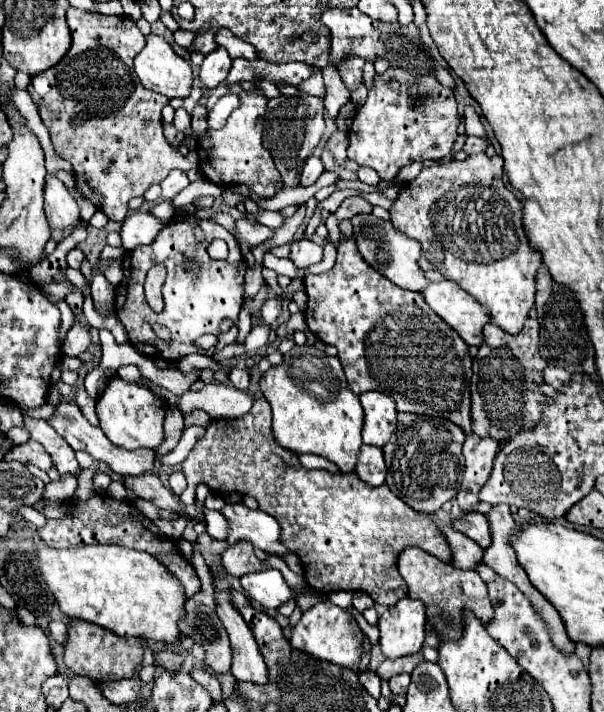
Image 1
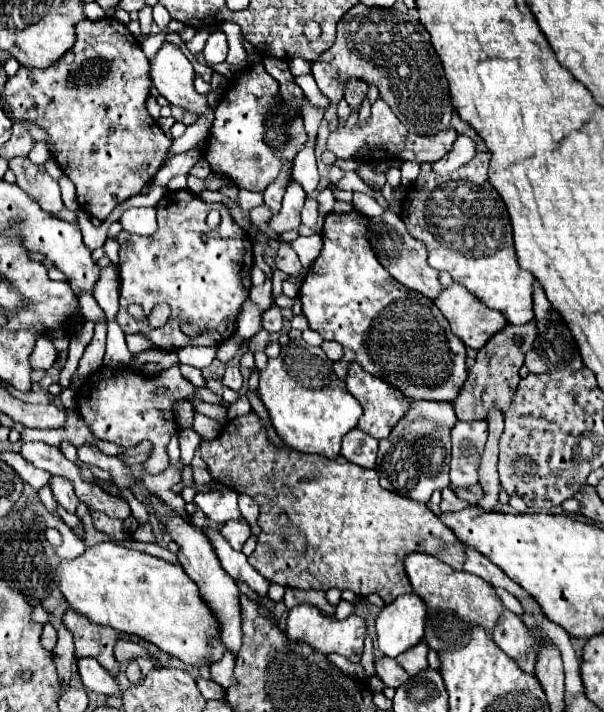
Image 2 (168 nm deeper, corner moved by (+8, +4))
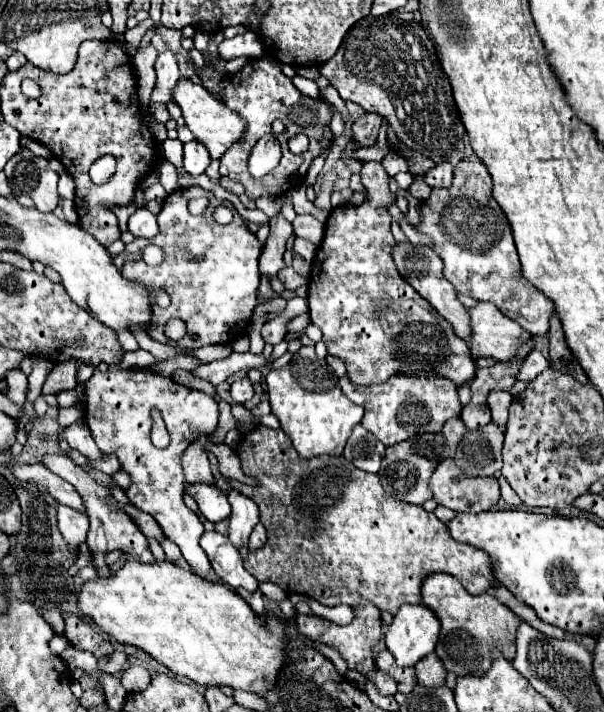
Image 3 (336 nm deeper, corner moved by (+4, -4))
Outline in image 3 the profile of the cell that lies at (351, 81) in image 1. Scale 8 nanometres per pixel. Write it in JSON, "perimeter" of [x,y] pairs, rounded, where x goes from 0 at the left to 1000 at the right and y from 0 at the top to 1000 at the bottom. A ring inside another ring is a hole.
{"perimeter":[[[608,159],[601,162],[594,170],[584,173],[584,195],[591,201],[598,201],[601,206],[614,206],[624,201],[624,190],[627,190],[627,176],[631,176],[631,164],[621,159]]]}

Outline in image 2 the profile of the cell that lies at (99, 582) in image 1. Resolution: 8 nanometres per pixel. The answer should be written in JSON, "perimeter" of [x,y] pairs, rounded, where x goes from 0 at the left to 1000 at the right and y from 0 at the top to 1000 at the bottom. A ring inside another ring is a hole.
{"perimeter":[[[171,760],[154,768],[144,768],[141,777],[124,785],[101,785],[94,794],[94,808],[98,808],[98,830],[108,836],[114,855],[134,861],[151,875],[177,878],[200,889],[227,892],[313,934],[333,934],[333,931],[349,934],[369,920],[369,903],[363,897],[359,872],[353,861],[343,855],[339,844],[329,838],[326,822],[313,813],[313,808],[300,799],[300,794],[276,791],[263,782],[210,771],[184,760]]]}

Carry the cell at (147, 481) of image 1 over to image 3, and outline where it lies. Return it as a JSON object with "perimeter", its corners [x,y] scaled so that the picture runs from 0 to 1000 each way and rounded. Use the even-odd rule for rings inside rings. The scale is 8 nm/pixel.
{"perimeter":[[[131,588],[127,594],[108,600],[104,608],[101,608],[101,614],[114,622],[114,628],[127,631],[144,645],[164,645],[164,642],[171,642],[171,636],[157,628],[157,619],[151,614],[151,605],[147,605],[141,588]]]}

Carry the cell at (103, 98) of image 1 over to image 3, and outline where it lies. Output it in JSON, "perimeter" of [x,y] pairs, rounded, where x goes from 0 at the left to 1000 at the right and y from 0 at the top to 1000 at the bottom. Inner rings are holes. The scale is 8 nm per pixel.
{"perimeter":[[[141,58],[131,66],[131,86],[127,86],[124,97],[111,105],[91,105],[84,100],[71,100],[71,97],[58,94],[55,88],[41,88],[35,97],[15,100],[2,114],[2,156],[5,156],[8,170],[18,178],[25,178],[35,190],[45,190],[45,192],[78,204],[84,209],[84,215],[108,232],[111,243],[124,251],[124,257],[127,257],[124,294],[131,299],[134,322],[144,324],[147,330],[154,330],[174,347],[180,347],[187,338],[194,338],[200,333],[197,310],[180,294],[171,294],[164,285],[180,282],[190,288],[214,288],[224,277],[224,265],[227,265],[230,254],[240,249],[243,240],[253,237],[257,226],[263,226],[263,218],[257,215],[260,198],[253,195],[250,184],[230,167],[227,114],[224,114],[224,103],[220,103],[220,88],[217,88],[217,80],[200,69],[200,63],[194,63],[190,58]],[[41,108],[61,114],[61,119],[68,122],[68,133],[61,139],[45,139],[35,131],[35,114]],[[177,215],[184,215],[194,223],[194,240],[177,257],[157,260],[147,251],[147,235],[161,221],[177,218]]]}

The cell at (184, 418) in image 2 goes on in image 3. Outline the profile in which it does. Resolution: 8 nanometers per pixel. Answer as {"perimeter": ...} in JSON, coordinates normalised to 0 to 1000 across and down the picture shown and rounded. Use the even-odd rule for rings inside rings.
{"perimeter":[[[329,610],[326,618],[329,617],[339,619],[339,631],[354,636],[363,646],[363,659],[371,670],[397,676],[406,681],[425,681],[425,673],[402,664],[396,643],[379,626],[373,624],[349,625],[339,610]]]}

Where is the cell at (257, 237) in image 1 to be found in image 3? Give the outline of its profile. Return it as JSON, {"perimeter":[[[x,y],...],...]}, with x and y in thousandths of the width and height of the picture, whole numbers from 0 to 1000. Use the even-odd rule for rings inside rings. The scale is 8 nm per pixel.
{"perimeter":[[[492,302],[492,308],[485,310],[485,322],[492,333],[502,333],[508,338],[515,338],[518,344],[528,344],[538,327],[538,316],[522,308],[518,302]]]}

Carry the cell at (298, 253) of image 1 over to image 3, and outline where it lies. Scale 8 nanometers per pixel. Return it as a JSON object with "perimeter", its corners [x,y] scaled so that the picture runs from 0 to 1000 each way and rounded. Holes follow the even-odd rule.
{"perimeter":[[[472,375],[469,381],[462,381],[462,392],[465,392],[465,397],[472,400],[472,406],[482,406],[482,409],[488,409],[492,403],[498,403],[498,400],[508,397],[508,392],[498,389],[498,386],[492,386],[492,383],[485,381],[485,375]]]}

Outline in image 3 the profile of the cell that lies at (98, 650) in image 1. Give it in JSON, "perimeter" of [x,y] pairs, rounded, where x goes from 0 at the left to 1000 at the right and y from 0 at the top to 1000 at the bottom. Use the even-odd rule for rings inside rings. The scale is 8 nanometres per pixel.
{"perimeter":[[[104,861],[104,872],[108,872],[108,895],[121,909],[147,914],[161,926],[187,917],[187,906],[137,867],[124,861]]]}

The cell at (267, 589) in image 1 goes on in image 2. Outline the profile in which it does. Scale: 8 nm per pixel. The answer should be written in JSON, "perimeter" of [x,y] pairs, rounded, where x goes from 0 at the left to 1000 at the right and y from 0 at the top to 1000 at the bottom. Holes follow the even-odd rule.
{"perimeter":[[[346,743],[346,746],[339,746],[339,749],[343,749],[353,771],[359,774],[359,782],[363,782],[363,788],[366,788],[366,796],[369,796],[389,816],[409,819],[429,838],[439,838],[449,816],[442,816],[442,813],[409,788],[406,777],[389,774],[389,771],[366,754],[363,746]]]}

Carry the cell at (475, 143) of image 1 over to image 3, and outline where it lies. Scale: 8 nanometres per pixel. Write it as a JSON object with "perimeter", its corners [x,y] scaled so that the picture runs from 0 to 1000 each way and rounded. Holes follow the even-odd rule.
{"perimeter":[[[727,229],[727,232],[720,232],[717,237],[710,237],[710,240],[700,246],[700,251],[704,251],[704,257],[707,257],[710,263],[724,263],[724,265],[743,263],[747,254],[750,254],[750,232],[743,232],[743,229]]]}

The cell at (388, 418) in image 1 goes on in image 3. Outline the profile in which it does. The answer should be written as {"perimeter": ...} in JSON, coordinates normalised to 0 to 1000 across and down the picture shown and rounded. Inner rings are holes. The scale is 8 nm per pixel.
{"perimeter":[[[664,524],[664,527],[647,527],[637,538],[631,541],[588,541],[568,527],[561,532],[565,549],[591,569],[604,572],[604,583],[598,588],[598,597],[624,611],[624,617],[634,625],[654,625],[671,617],[680,617],[687,611],[700,608],[727,608],[733,594],[747,586],[757,586],[767,574],[760,558],[757,558],[757,544],[750,535],[730,527],[714,527],[714,524]]]}

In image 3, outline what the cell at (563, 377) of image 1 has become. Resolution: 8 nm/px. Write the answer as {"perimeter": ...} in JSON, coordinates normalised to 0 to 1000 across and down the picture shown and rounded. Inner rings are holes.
{"perimeter":[[[882,490],[882,493],[866,504],[866,510],[859,513],[859,521],[856,521],[853,532],[876,538],[876,535],[882,535],[896,521],[902,521],[906,515],[909,515],[906,504],[902,504],[889,490]]]}

